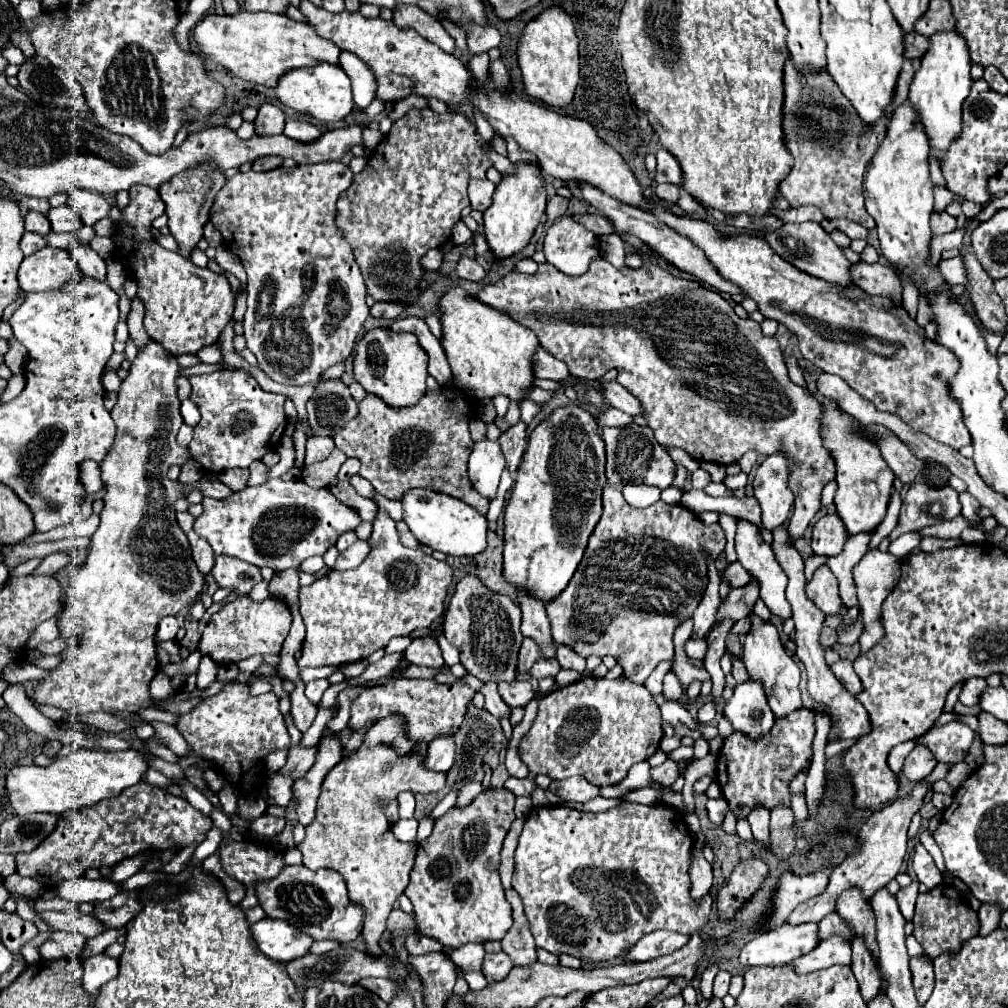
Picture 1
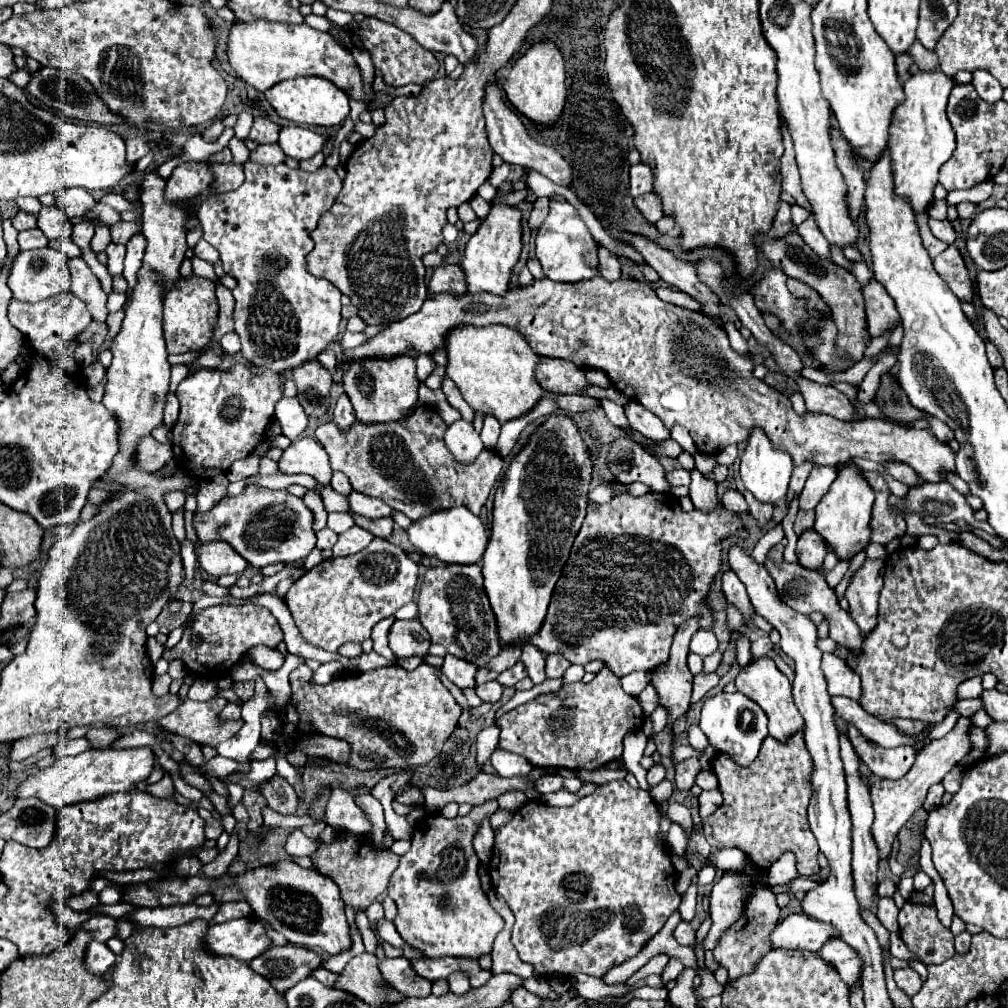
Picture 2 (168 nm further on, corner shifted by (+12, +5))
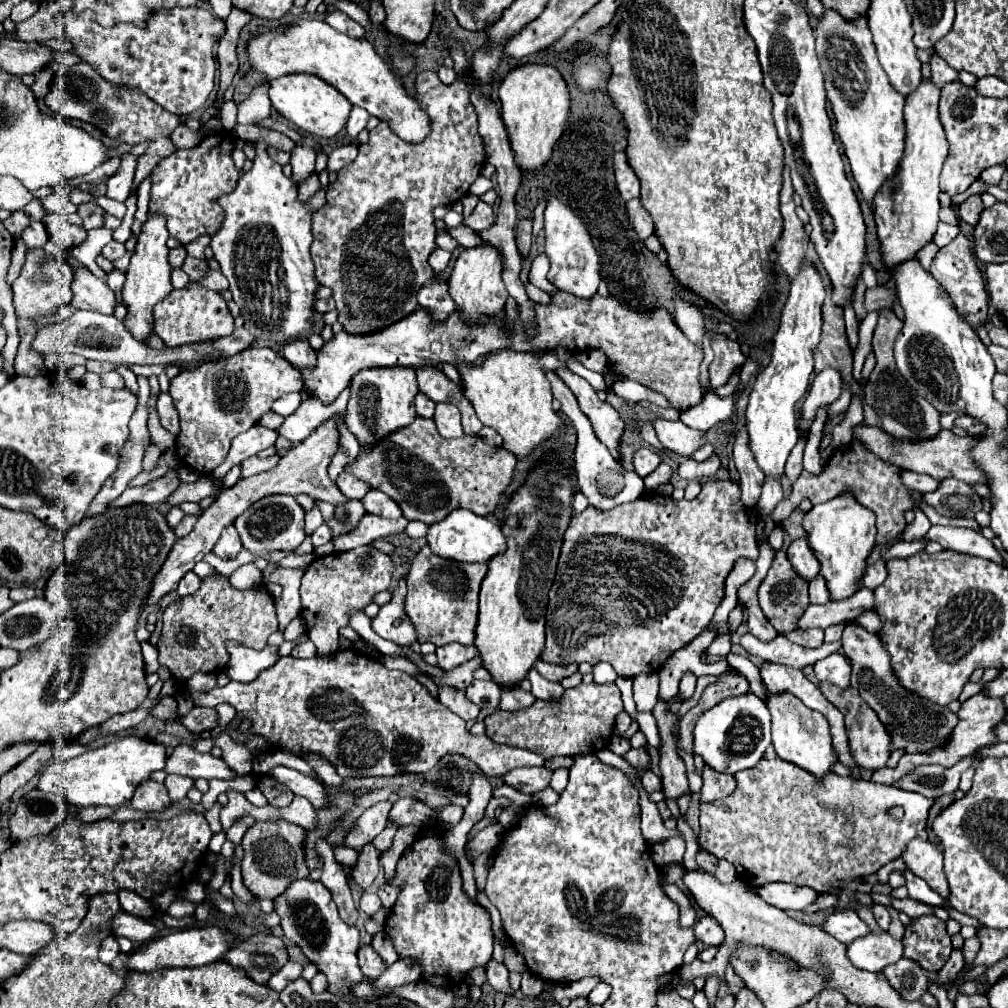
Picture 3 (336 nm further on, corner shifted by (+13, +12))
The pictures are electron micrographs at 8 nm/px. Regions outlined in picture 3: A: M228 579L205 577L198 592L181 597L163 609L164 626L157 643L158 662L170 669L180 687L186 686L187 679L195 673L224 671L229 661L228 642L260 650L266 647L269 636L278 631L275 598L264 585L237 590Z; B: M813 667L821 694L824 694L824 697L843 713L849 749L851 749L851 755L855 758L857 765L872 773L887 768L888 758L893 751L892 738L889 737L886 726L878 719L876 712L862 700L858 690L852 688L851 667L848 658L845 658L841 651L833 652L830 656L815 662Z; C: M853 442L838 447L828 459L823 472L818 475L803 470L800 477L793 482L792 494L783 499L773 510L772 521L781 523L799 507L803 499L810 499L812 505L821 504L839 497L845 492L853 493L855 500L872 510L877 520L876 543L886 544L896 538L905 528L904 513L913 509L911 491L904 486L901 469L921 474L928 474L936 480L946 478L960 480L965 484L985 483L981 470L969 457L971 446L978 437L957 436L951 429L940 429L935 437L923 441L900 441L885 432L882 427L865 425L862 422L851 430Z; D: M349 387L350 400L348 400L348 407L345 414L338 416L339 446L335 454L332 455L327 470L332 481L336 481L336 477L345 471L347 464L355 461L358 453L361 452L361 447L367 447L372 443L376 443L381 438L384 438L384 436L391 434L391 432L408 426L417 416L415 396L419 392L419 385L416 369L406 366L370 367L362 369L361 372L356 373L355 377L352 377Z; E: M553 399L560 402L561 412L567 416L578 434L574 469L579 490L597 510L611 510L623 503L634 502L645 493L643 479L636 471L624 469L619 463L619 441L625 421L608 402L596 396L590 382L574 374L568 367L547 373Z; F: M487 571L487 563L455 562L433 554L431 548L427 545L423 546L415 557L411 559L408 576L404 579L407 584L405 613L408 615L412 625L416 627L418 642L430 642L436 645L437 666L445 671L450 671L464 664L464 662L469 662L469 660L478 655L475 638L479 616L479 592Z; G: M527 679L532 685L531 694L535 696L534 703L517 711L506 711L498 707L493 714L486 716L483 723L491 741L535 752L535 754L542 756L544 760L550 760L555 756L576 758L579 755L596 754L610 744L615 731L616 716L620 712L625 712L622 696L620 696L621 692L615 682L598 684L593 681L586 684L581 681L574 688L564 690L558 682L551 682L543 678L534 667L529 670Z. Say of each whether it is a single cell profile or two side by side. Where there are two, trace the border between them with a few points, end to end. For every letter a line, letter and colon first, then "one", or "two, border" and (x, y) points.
A: one
B: two, border (819, 681), (828, 681), (843, 688), (851, 685)
C: two, border (854, 440), (856, 439), (869, 451), (891, 462), (900, 469)
D: two, border (343, 415), (343, 422), (346, 428), (355, 437), (360, 447)
E: two, border (554, 373), (575, 398), (579, 405), (578, 408), (591, 423), (595, 435), (618, 461)
F: two, border (436, 646), (452, 642), (474, 646)
G: two, border (565, 690), (557, 699), (543, 700), (539, 697), (535, 699)

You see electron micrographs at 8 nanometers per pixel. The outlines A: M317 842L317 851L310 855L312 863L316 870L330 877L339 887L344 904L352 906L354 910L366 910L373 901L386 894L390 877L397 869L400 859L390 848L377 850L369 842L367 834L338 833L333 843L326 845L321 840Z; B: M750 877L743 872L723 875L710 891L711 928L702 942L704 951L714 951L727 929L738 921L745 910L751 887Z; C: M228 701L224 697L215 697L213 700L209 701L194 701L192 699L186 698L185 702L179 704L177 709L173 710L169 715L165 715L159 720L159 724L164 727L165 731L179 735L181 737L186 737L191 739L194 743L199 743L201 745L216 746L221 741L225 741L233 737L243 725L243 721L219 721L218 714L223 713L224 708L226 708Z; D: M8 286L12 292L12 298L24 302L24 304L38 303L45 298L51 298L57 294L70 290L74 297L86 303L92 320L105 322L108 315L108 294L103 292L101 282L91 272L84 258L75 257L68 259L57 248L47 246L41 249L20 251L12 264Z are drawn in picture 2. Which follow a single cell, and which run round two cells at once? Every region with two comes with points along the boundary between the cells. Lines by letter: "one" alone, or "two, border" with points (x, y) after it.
A: one
B: one
C: one
D: two, border (68, 259), (69, 274), (70, 289)

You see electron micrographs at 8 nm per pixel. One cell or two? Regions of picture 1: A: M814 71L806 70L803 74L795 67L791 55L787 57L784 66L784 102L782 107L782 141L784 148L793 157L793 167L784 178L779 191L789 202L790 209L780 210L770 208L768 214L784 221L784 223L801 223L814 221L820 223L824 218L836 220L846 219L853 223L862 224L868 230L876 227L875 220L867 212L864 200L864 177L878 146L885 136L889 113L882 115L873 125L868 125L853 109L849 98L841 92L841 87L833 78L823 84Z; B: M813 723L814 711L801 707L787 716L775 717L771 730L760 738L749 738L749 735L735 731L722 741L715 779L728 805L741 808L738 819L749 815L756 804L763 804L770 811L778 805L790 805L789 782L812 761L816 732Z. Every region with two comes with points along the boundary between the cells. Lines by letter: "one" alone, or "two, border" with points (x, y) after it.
A: two, border (790, 208), (812, 204), (824, 217)
B: one

